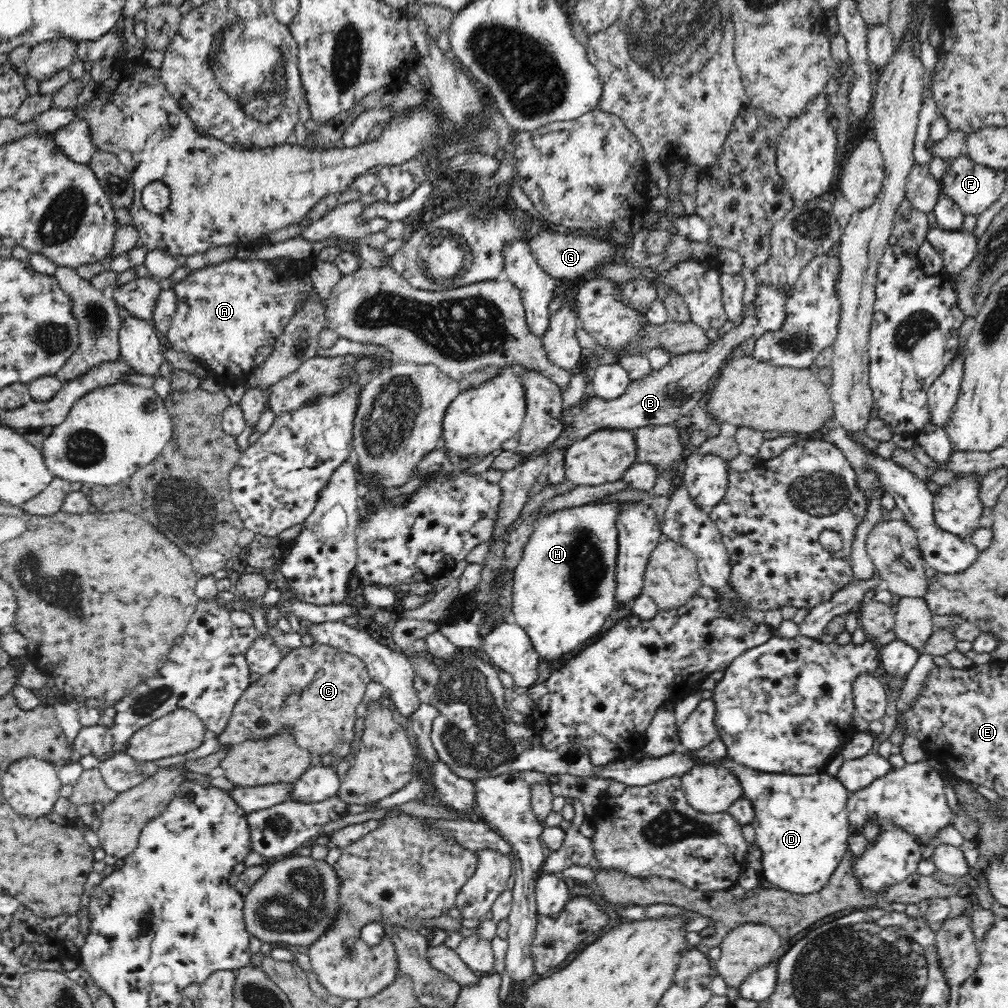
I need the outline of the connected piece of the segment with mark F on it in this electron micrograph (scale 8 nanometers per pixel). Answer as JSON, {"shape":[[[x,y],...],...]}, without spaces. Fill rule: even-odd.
{"shape":[[[966,152],[960,154],[960,156],[954,156],[954,158],[946,158],[944,162],[947,163],[947,166],[944,176],[940,179],[940,195],[948,195],[948,198],[952,199],[965,215],[977,217],[988,210],[1004,192],[1006,186],[1005,171],[976,164]]]}

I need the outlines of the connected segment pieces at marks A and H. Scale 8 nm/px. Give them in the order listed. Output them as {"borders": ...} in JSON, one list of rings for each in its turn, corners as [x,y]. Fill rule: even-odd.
{"borders":[[[[285,258],[277,266],[268,267],[263,260],[230,259],[218,264],[192,271],[191,275],[175,283],[173,290],[177,298],[177,310],[170,329],[163,336],[164,343],[189,356],[194,356],[211,375],[227,376],[231,381],[240,378],[252,367],[261,365],[272,354],[278,337],[296,310],[300,300],[315,290],[310,280],[310,271],[316,258]]],[[[604,501],[588,503],[582,506],[566,508],[553,512],[552,514],[540,517],[539,520],[534,524],[534,531],[531,533],[528,543],[525,544],[523,549],[522,559],[519,561],[518,567],[515,569],[513,574],[513,590],[512,590],[512,605],[511,621],[515,622],[518,626],[522,627],[526,633],[534,651],[537,652],[538,657],[542,658],[542,661],[548,661],[553,663],[562,660],[564,656],[572,654],[576,648],[582,648],[584,644],[588,644],[591,640],[594,640],[594,636],[598,635],[602,631],[602,626],[606,622],[606,618],[610,616],[610,612],[614,610],[616,603],[616,570],[617,570],[617,556],[619,552],[619,539],[618,539],[618,522],[617,516],[619,512],[628,504],[630,501]]]]}

